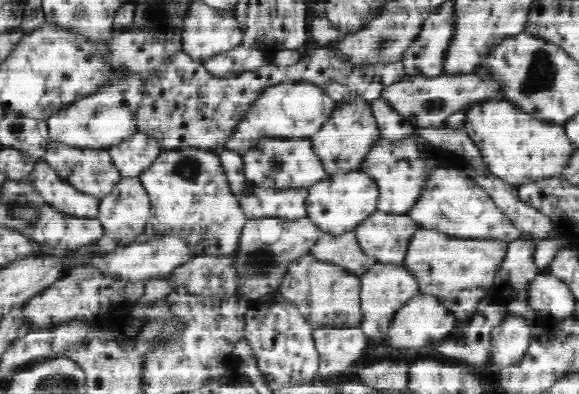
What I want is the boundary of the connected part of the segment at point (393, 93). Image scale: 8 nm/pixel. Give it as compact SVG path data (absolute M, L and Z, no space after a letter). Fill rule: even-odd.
M473 73L463 75L443 74L435 77L408 75L401 82L386 86L382 93L380 98L387 101L391 105L391 109L404 116L409 124L412 124L415 128L427 128L428 126L439 128L451 114L464 111L477 101L497 99L501 96L498 80L494 78L482 80L480 76Z

